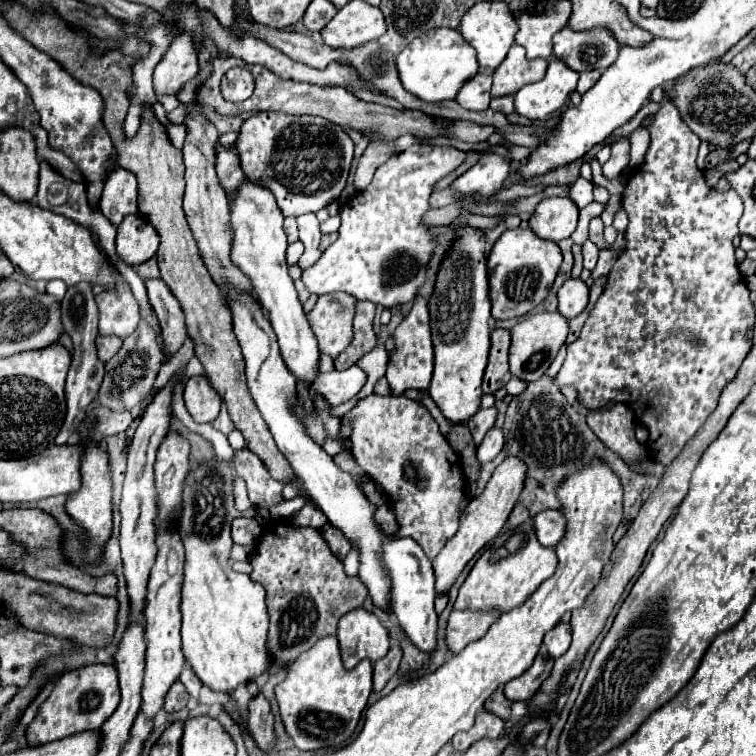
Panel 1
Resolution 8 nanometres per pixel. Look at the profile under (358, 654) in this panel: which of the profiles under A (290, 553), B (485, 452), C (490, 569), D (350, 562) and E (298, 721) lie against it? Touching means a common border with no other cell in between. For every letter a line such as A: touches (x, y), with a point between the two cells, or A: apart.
A: touches (342, 616)
B: apart
C: apart
D: apart
E: touches (341, 660)

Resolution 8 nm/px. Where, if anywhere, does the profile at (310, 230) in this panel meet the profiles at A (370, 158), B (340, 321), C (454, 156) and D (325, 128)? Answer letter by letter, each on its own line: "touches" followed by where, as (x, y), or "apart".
A: apart
B: apart
C: touches (314, 263)
D: touches (306, 212)

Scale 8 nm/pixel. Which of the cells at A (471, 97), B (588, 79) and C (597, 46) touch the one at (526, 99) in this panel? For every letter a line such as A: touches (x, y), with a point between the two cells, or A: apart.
A: apart
B: touches (577, 81)
C: touches (566, 64)

